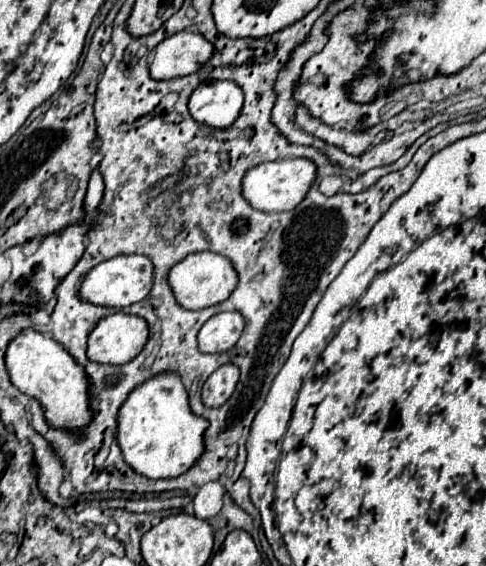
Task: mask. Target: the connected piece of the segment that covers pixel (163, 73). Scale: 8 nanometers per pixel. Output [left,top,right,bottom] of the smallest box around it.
[149,31,213,81]

